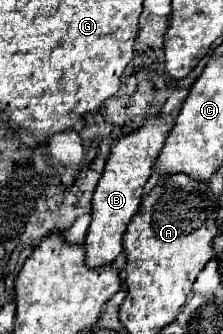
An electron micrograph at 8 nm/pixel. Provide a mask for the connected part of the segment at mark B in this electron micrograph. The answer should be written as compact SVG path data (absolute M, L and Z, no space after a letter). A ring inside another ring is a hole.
M173 116L147 118L147 122L133 134L119 138L107 158L105 170L97 182L93 200L91 200L91 224L85 236L85 264L89 268L101 268L111 264L121 254L121 240L127 230L127 224L135 216L141 204L141 192L151 176L151 166L159 156L159 150L165 144L165 138L173 126Z

